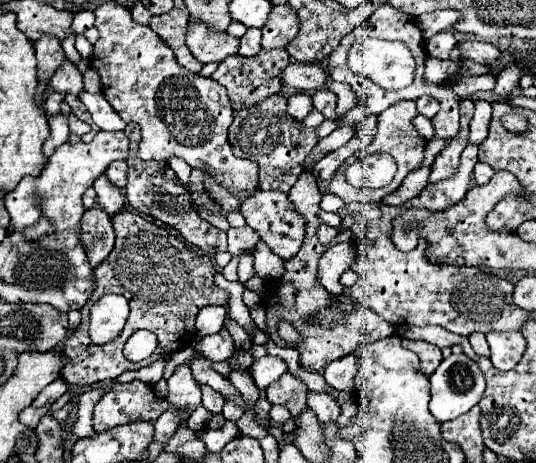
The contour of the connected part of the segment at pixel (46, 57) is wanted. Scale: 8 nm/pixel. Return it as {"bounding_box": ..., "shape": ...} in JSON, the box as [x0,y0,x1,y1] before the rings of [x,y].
{"bounding_box":[34,34,68,84],"shape":[[[42,34],[34,42],[34,50],[36,50],[36,58],[38,58],[38,80],[42,84],[48,84],[50,78],[56,74],[56,70],[68,58],[60,46],[60,40],[52,34]]]}

